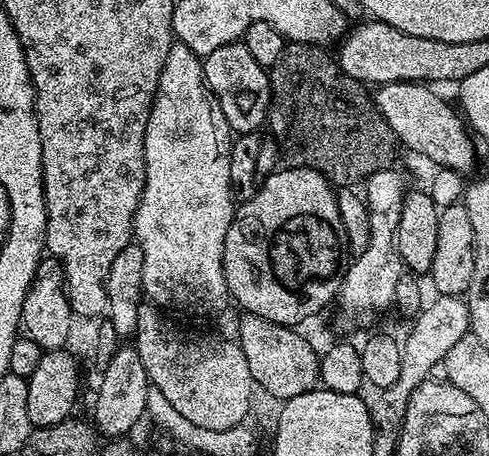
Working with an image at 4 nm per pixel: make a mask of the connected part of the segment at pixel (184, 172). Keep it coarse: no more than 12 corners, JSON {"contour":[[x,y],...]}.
{"contour":[[170,46],[133,235],[145,296],[231,300],[232,130],[202,63]]}

